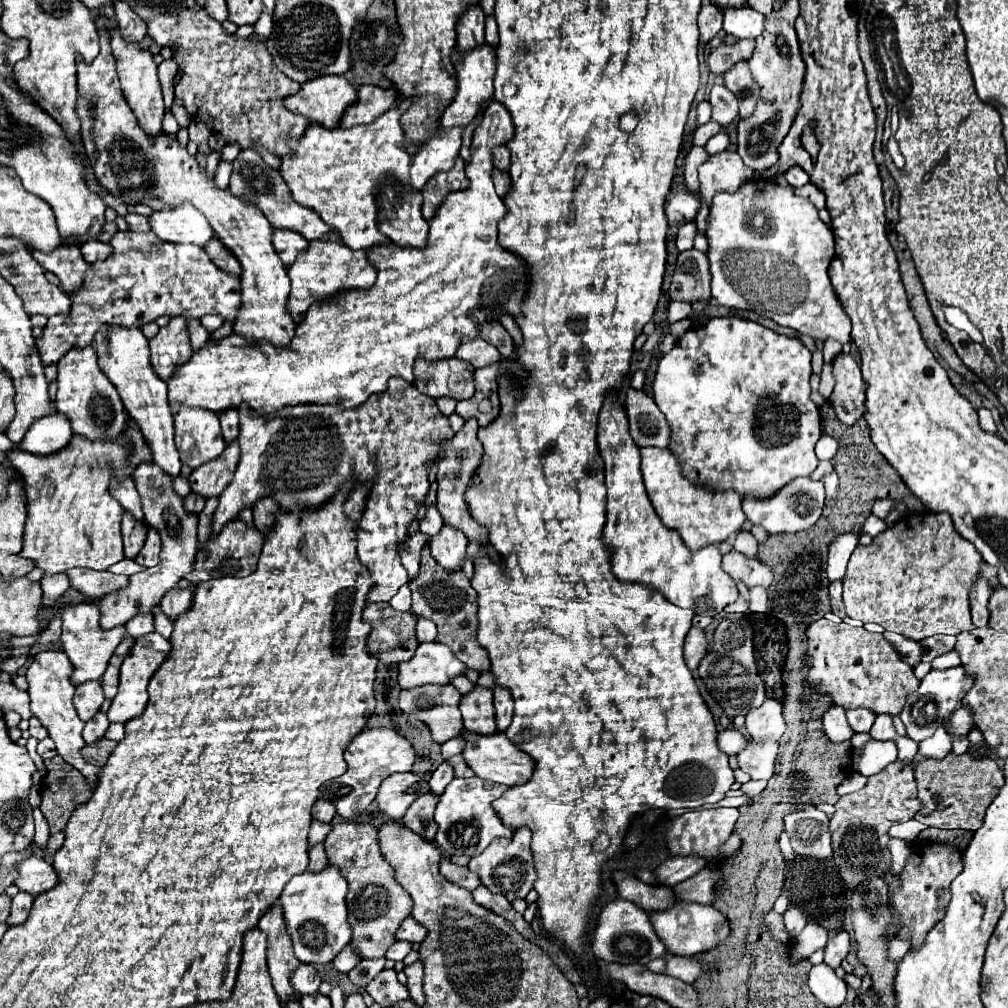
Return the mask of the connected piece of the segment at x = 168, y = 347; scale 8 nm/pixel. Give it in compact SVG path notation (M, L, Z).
M173 317L165 327L159 329L159 333L149 341L151 347L151 365L155 373L167 381L167 377L175 371L175 365L179 361L185 361L191 357L191 341L189 341L189 329L185 317Z

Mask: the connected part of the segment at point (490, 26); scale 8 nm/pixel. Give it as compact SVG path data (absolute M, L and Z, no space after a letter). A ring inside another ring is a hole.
M494 15L486 16L485 21L485 40L495 49L499 45L498 26Z

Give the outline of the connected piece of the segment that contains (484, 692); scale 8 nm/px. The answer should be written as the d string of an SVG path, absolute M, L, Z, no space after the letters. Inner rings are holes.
M475 685L467 695L461 697L459 705L463 713L463 725L467 731L491 735L495 733L495 713L493 713L493 691Z

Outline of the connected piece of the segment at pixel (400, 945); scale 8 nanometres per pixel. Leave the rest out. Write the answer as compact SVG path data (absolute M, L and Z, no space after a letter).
M395 941L395 943L387 949L385 957L387 957L387 959L393 959L393 961L403 961L403 959L405 959L405 955L407 955L409 951L411 951L411 943Z

